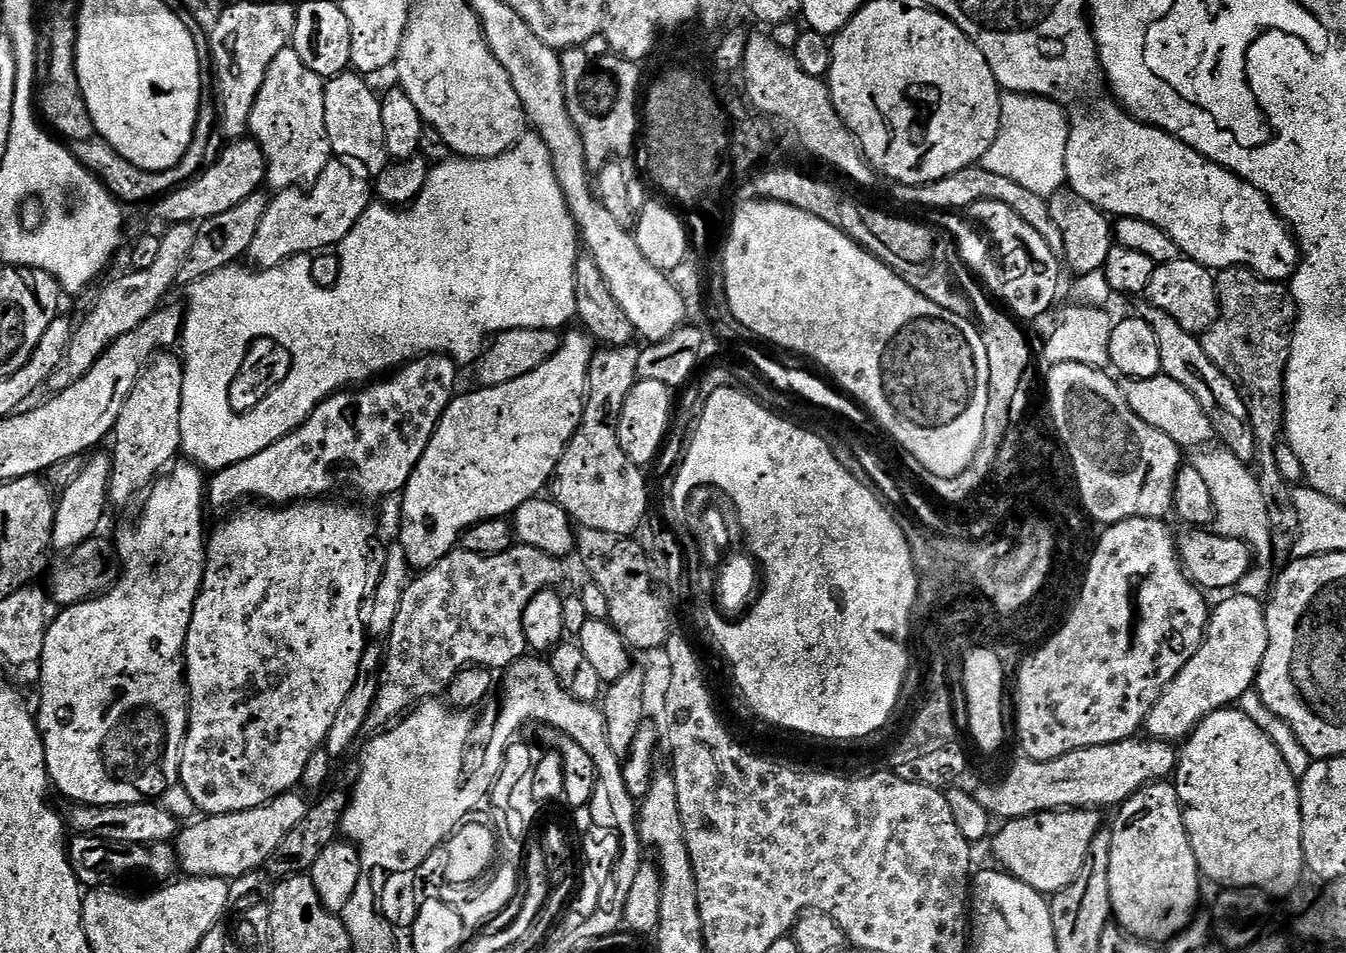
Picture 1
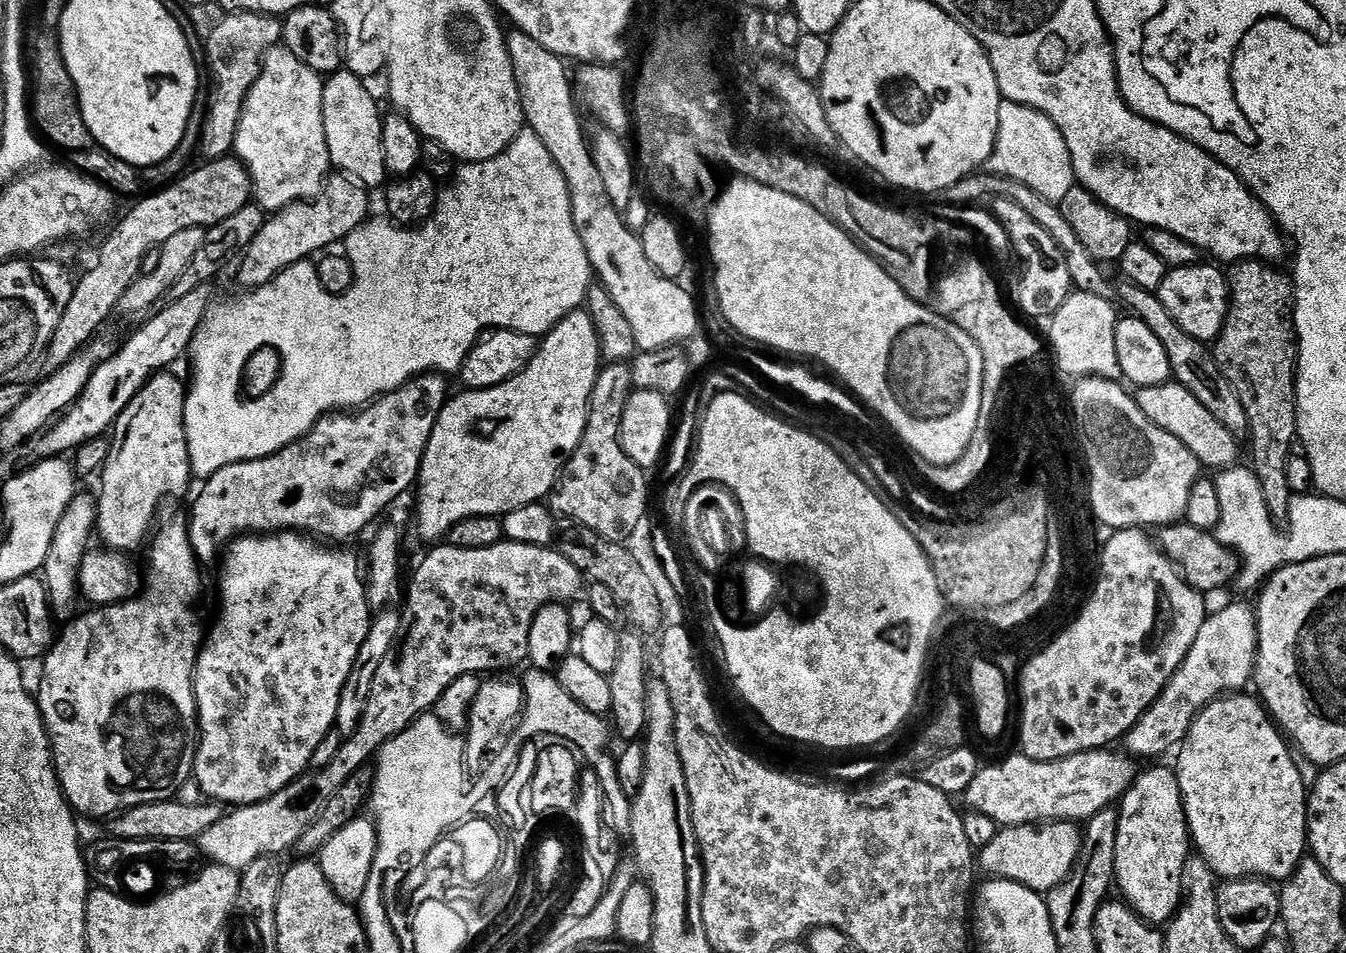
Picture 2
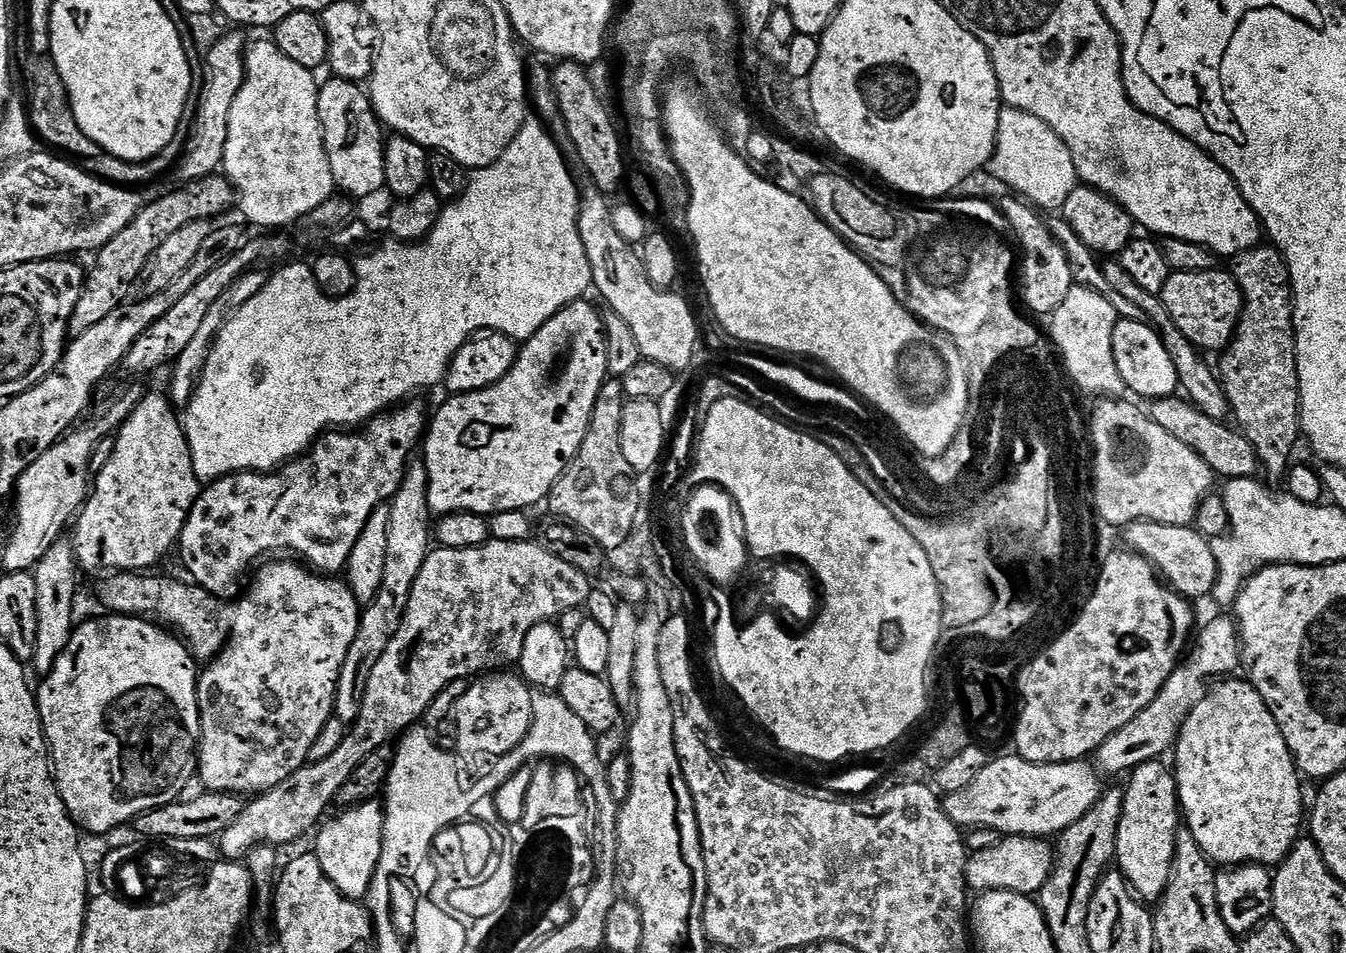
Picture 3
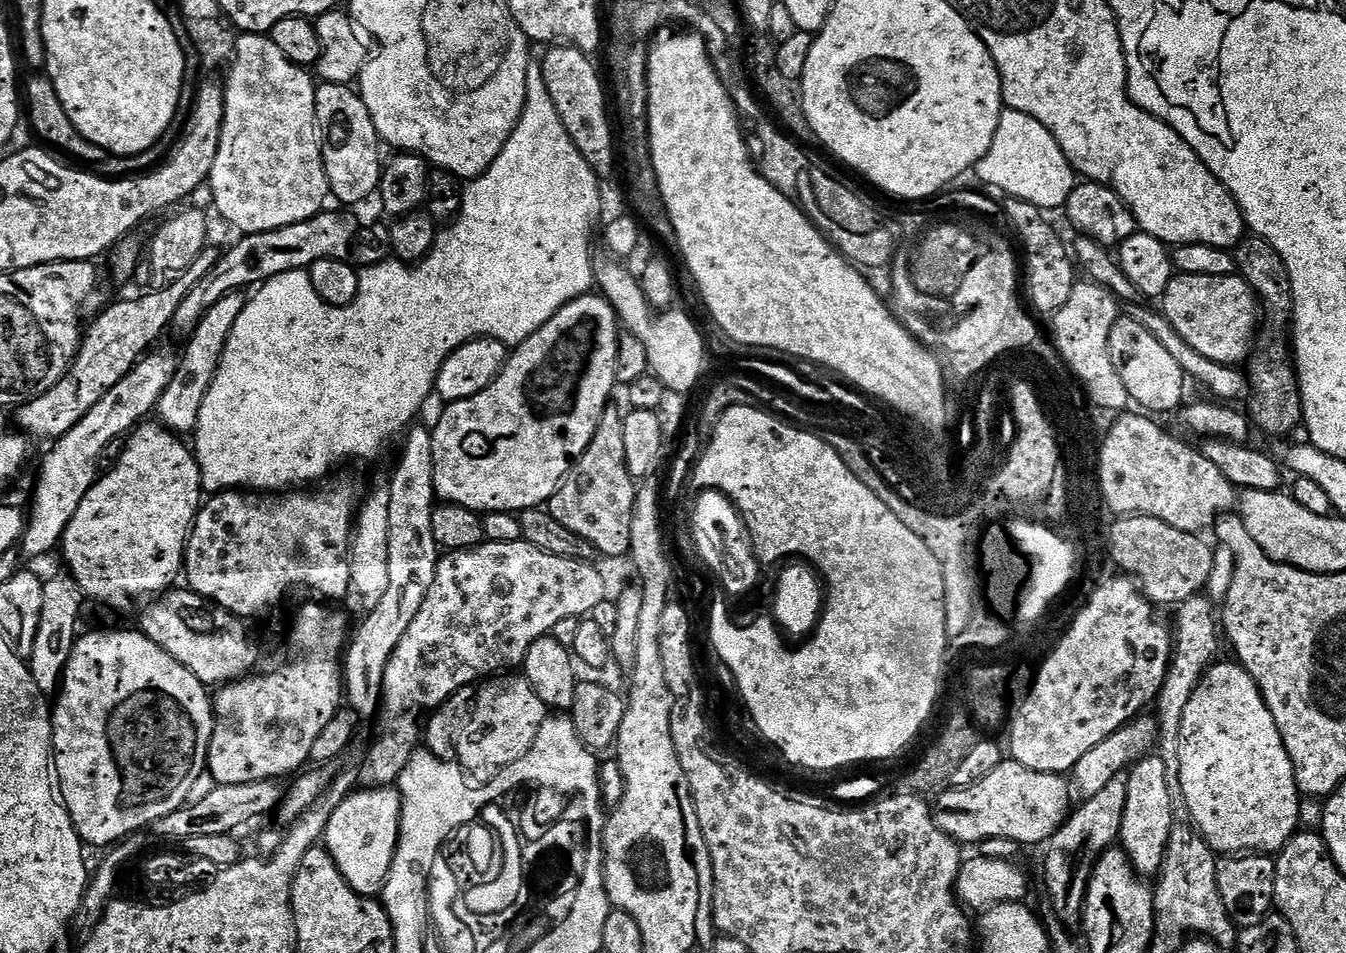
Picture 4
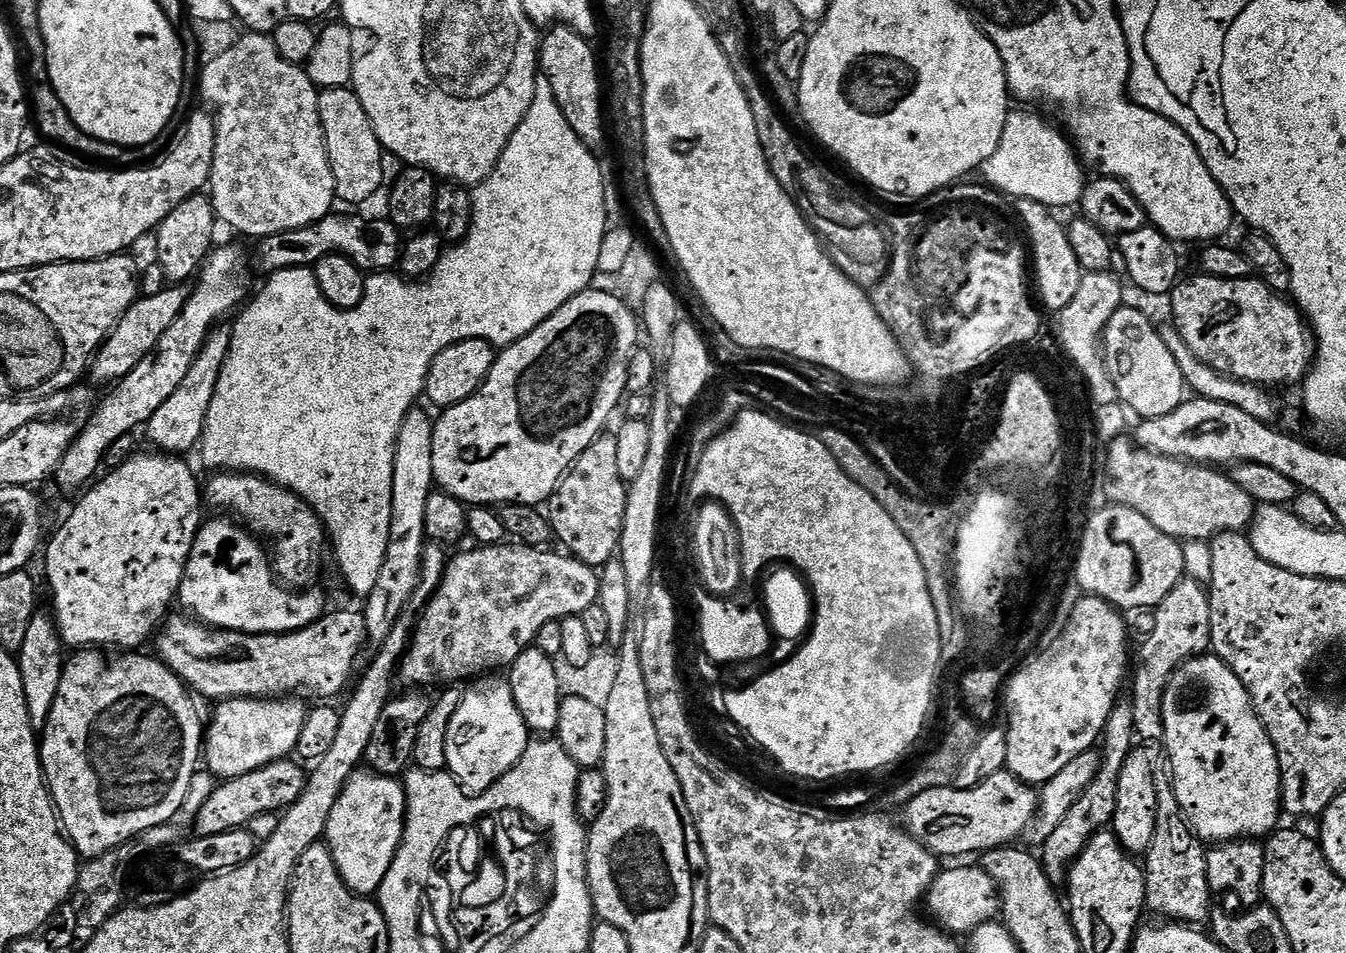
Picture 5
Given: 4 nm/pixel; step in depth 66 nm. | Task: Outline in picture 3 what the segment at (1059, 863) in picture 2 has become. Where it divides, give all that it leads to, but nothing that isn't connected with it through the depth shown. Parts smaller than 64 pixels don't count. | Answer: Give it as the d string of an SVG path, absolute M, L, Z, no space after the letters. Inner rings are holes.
M1006 836L990 849L971 853L966 866L968 888L973 893L1008 890L1035 897L1050 878L1054 848L1047 839L1034 836ZM1049 844L1049 845L1048 845Z

